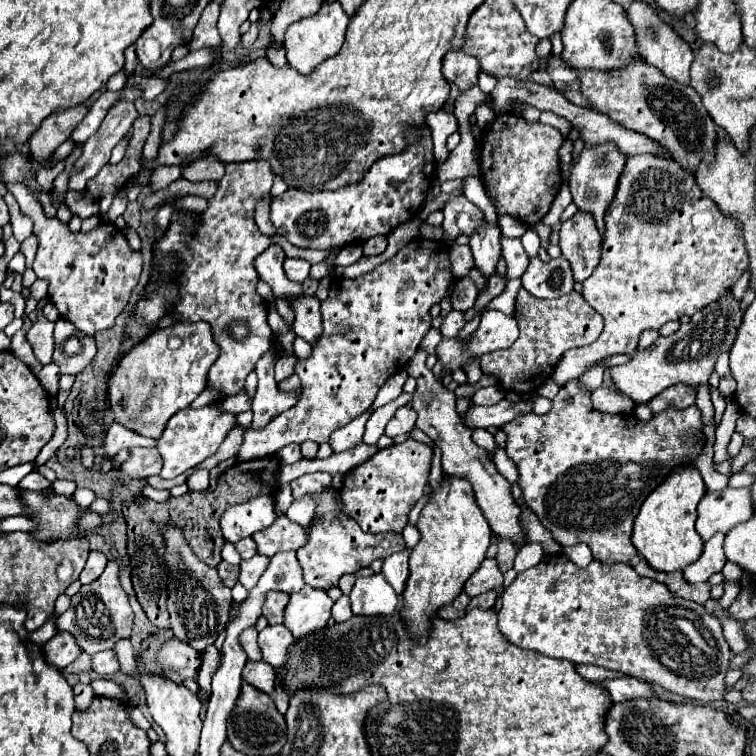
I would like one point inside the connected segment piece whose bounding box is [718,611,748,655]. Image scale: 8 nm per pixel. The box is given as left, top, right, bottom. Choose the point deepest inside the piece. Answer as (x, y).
(732, 629)

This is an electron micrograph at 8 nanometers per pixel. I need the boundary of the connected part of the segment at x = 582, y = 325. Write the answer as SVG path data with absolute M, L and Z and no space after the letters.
M520 289L516 295L516 321L520 329L520 337L516 339L516 343L508 349L486 353L480 361L482 373L494 375L504 391L514 393L536 391L550 379L564 351L594 343L598 339L598 333L602 331L602 317L596 315L596 311L576 291L560 299L540 301L528 295L526 289Z

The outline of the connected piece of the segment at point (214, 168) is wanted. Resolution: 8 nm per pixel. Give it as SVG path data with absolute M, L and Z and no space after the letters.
M212 155L204 157L200 161L188 163L182 169L182 177L192 181L192 183L196 183L196 181L218 181L222 175L224 175L224 163L214 159Z

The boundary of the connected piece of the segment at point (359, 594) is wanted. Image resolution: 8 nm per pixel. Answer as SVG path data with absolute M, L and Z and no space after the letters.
M376 573L372 577L364 577L358 579L352 587L350 593L350 601L352 601L352 611L354 615L388 615L394 613L398 607L398 595L394 593L394 589L384 581L382 573Z

